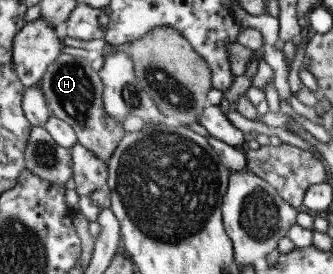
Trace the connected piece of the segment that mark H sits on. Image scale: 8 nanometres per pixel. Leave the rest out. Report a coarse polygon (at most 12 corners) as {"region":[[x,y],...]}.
{"region":[[61,54],[39,87],[108,164],[127,131],[91,58]]}

